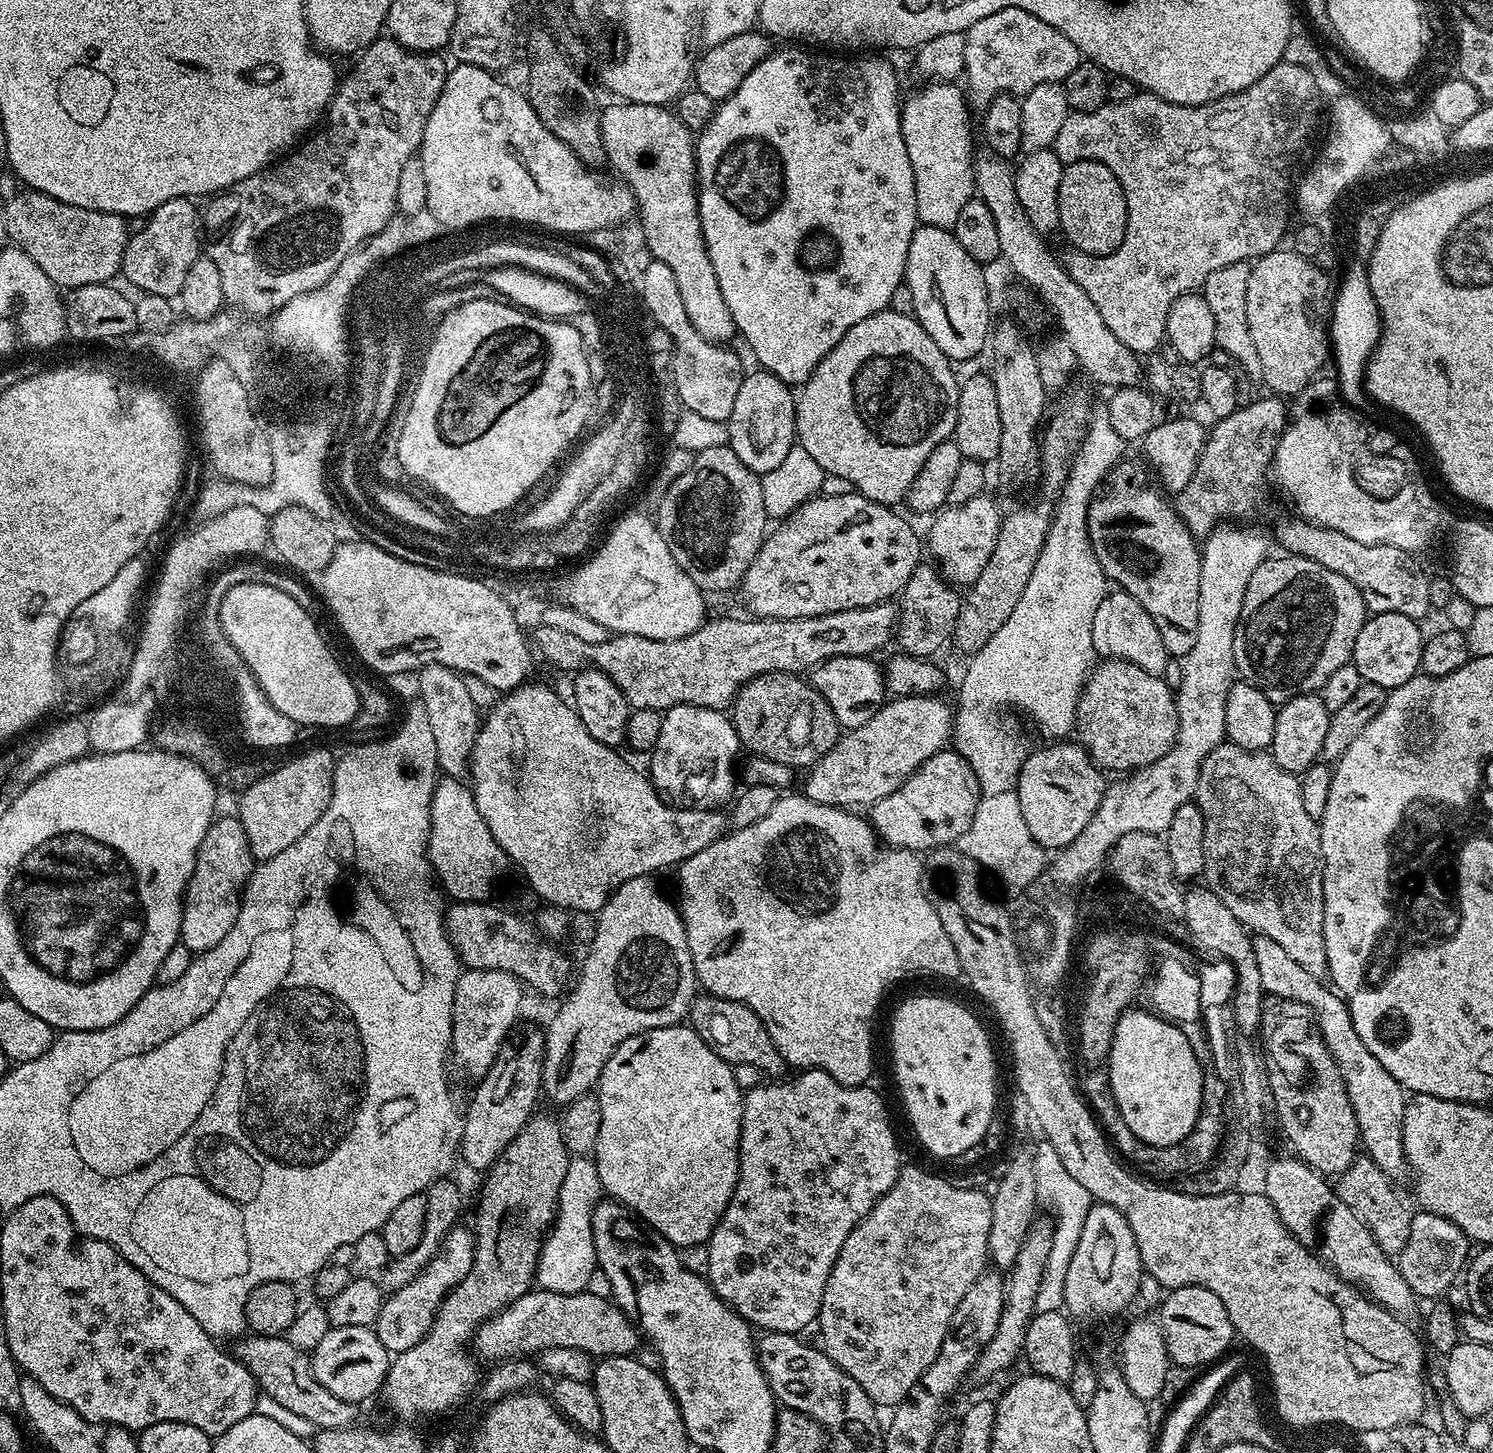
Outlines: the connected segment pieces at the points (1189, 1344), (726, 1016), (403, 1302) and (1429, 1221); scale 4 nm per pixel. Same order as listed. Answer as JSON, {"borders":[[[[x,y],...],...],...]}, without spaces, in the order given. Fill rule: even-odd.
{"borders":[[[[1193,1284],[1171,1289],[1165,1296],[1168,1297],[1160,1308],[1158,1323],[1164,1335],[1169,1361],[1193,1370],[1217,1363],[1231,1349],[1228,1347],[1231,1346],[1232,1340],[1234,1341],[1230,1314],[1226,1314],[1222,1298],[1218,1298],[1218,1294],[1210,1294],[1210,1290],[1202,1286]]],[[[700,994],[688,1007],[686,1020],[702,1038],[702,1042],[706,1042],[706,1046],[710,1046],[710,1050],[714,1050],[714,1054],[718,1054],[718,1058],[722,1058],[727,1064],[754,1066],[768,1078],[783,1077],[780,1075],[786,1071],[786,1065],[782,1054],[778,1046],[774,1046],[762,1018],[758,1018],[758,1014],[750,1010],[750,1006],[721,996]]],[[[453,1226],[444,1233],[444,1239],[439,1241],[436,1255],[424,1265],[424,1271],[416,1276],[402,1290],[389,1292],[384,1297],[384,1304],[374,1325],[374,1331],[389,1354],[402,1350],[410,1350],[410,1346],[418,1346],[424,1335],[430,1330],[440,1303],[448,1296],[448,1291],[470,1270],[476,1253],[476,1238],[459,1226]]],[[[1420,1210],[1412,1217],[1409,1241],[1396,1258],[1397,1268],[1419,1299],[1434,1300],[1461,1277],[1470,1258],[1468,1247],[1470,1241],[1460,1227],[1433,1212]]]]}

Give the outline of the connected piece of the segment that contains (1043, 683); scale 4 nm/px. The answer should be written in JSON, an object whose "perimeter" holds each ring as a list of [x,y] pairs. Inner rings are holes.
{"perimeter":[[[1104,410],[1091,415],[1085,429],[1085,436],[1080,443],[1080,450],[1069,465],[1068,476],[1058,493],[1053,507],[1053,519],[1050,530],[1043,543],[1042,553],[1038,556],[1034,574],[1030,574],[1030,582],[1026,582],[1026,590],[1022,590],[1022,598],[1018,606],[994,630],[994,634],[977,652],[971,653],[968,669],[964,672],[964,681],[960,684],[960,708],[954,712],[954,727],[951,743],[955,751],[974,770],[974,778],[978,778],[981,797],[1003,794],[1013,790],[1020,780],[1020,767],[1024,764],[1026,747],[1000,721],[1003,708],[1017,708],[1025,712],[1040,727],[1040,732],[1048,738],[1064,738],[1076,727],[1076,711],[1080,701],[1080,691],[1094,664],[1092,646],[1092,627],[1094,613],[1104,601],[1110,585],[1106,581],[1106,573],[1102,570],[1089,542],[1088,512],[1089,505],[1096,491],[1111,473],[1112,469],[1123,459],[1126,442],[1114,432],[1110,420]]]}

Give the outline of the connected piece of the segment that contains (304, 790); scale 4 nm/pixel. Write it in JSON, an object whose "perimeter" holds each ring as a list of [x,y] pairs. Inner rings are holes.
{"perimeter":[[[312,748],[284,765],[273,767],[239,793],[238,819],[250,842],[253,861],[259,862],[282,854],[286,846],[298,842],[326,810],[334,786],[334,756],[324,748]]]}

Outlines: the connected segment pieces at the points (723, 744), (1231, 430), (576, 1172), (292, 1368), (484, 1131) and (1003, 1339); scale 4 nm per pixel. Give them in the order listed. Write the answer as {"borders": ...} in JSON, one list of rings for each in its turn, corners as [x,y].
{"borders":[[[[683,704],[663,713],[662,731],[647,757],[646,772],[665,801],[682,808],[710,808],[719,805],[719,800],[733,799],[739,752],[742,745],[727,711]]],[[[1268,394],[1265,400],[1255,400],[1213,423],[1194,474],[1184,489],[1175,493],[1176,513],[1197,538],[1206,538],[1221,522],[1236,518],[1232,516],[1250,515],[1264,496],[1264,479],[1269,479],[1272,458],[1280,436],[1288,426],[1290,412],[1285,401],[1275,395]]],[[[578,1156],[568,1161],[568,1173],[560,1187],[560,1207],[540,1245],[540,1263],[536,1265],[535,1283],[545,1292],[574,1294],[585,1291],[598,1265],[592,1233],[592,1212],[601,1199],[602,1189],[595,1159]]],[[[245,1335],[235,1341],[234,1356],[250,1370],[256,1379],[256,1387],[263,1395],[274,1398],[286,1410],[306,1418],[313,1429],[350,1428],[357,1423],[357,1405],[350,1400],[338,1398],[338,1394],[330,1394],[318,1378],[312,1373],[312,1362],[307,1352],[299,1352],[284,1336]]],[[[521,1023],[513,1027],[508,1037],[500,1044],[498,1054],[485,1076],[479,1077],[476,1093],[468,1104],[468,1109],[463,1109],[462,1123],[460,1126],[460,1143],[458,1145],[459,1159],[464,1159],[472,1168],[487,1170],[499,1160],[506,1146],[527,1126],[537,1111],[536,1099],[541,1099],[540,1074],[544,1065],[544,1034],[543,1027],[535,1028],[532,1024]]],[[[1043,1222],[1033,1224],[1032,1229],[1028,1231],[1026,1242],[1022,1242],[1022,1250],[1018,1250],[1018,1258],[1007,1273],[1006,1299],[1002,1310],[1002,1319],[998,1321],[998,1330],[994,1334],[994,1338],[990,1338],[990,1342],[976,1360],[975,1375],[996,1376],[999,1372],[1006,1371],[1016,1359],[1021,1359],[1024,1350],[1024,1335],[1028,1323],[1031,1322],[1036,1312],[1038,1288],[1042,1286],[1042,1278],[1050,1258],[1051,1245],[1052,1228],[1049,1225],[1044,1225]]]]}

